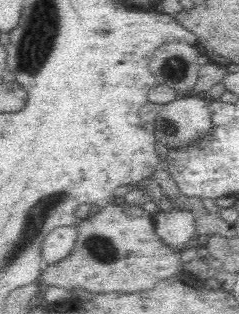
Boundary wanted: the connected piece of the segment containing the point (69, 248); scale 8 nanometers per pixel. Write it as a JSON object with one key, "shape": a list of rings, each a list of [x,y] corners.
{"shape":[[[77,224],[52,229],[43,240],[41,255],[44,266],[53,265],[67,257],[73,251],[77,238]]]}

